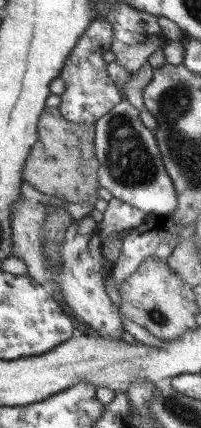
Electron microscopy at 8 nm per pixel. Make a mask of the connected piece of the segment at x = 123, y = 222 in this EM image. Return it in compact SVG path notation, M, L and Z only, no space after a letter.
M112 198L108 204L108 207L103 213L102 221L97 224L99 234L125 233L129 229L134 229L136 226L150 221L145 212L122 202L118 198Z

